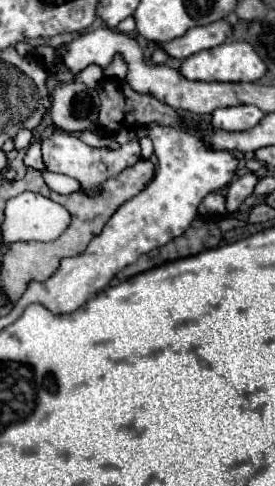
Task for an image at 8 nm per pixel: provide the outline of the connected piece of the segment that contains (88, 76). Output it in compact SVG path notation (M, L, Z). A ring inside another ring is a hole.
M89 65L89 67L83 69L81 73L77 73L75 81L85 83L87 87L93 87L93 89L95 89L95 87L103 81L103 71L101 71L101 67L97 67L97 65Z

